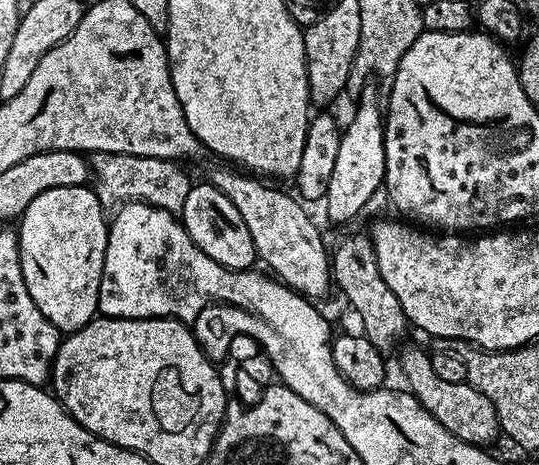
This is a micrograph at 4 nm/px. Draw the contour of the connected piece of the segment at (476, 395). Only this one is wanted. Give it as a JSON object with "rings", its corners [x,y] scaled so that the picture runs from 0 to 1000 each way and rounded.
{"rings":[[[759,744],[746,757],[744,804],[751,811],[750,828],[759,845],[774,854],[785,880],[800,886],[800,895],[807,895],[807,903],[814,903],[814,912],[822,912],[822,920],[837,929],[837,938],[852,938],[852,946],[894,963],[905,961],[905,951],[926,942],[929,914],[922,901],[918,869],[911,869],[911,860],[904,860],[896,843],[889,843],[865,819],[835,826],[816,813],[807,802],[807,791],[800,791],[798,763],[787,761],[777,746]]]}

